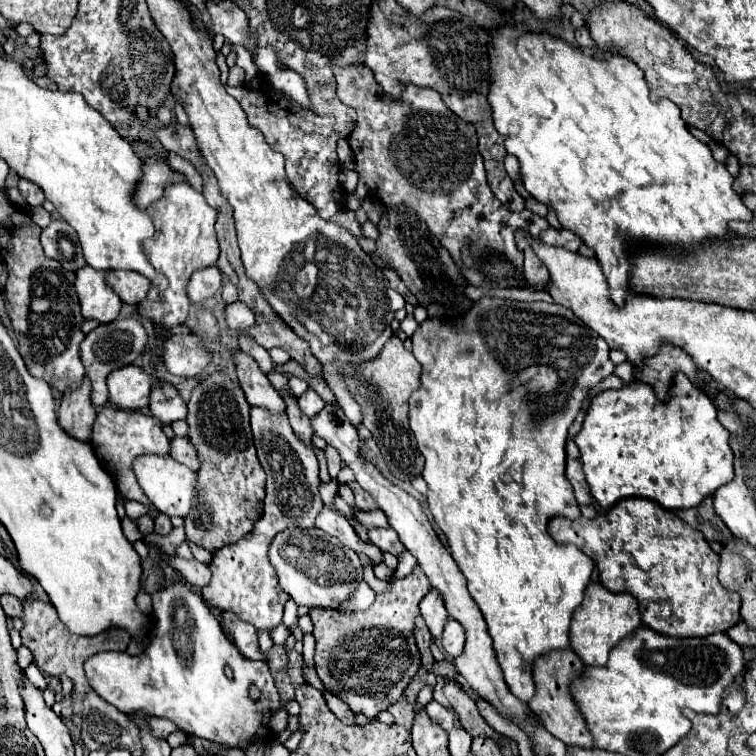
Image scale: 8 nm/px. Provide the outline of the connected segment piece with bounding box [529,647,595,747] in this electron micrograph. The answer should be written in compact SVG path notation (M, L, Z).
M571 647L563 649L563 651L549 651L547 655L541 655L539 659L535 659L535 699L531 699L529 707L531 711L535 711L543 723L543 727L555 735L559 741L563 741L565 745L577 745L577 747L595 747L587 727L585 727L585 719L581 717L575 701L571 701L571 691L569 685L575 677L579 677L583 671L583 661L575 655L575 651L571 651Z

